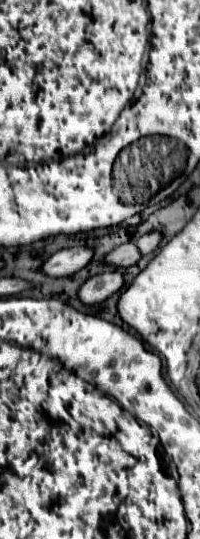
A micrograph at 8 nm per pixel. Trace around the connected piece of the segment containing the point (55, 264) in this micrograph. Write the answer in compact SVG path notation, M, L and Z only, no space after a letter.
M71 247L53 253L43 265L41 273L49 277L71 277L73 273L81 271L93 259L93 251L89 247Z

